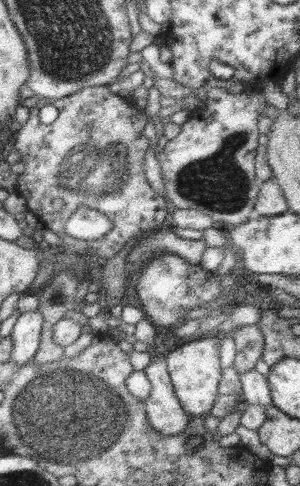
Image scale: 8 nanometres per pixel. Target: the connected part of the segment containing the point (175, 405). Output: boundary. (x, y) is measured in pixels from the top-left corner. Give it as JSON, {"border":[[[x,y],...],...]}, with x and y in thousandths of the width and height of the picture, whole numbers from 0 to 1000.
{"border":[[[513,728],[480,767],[503,788],[503,809],[480,827],[497,874],[543,895],[600,893],[630,870],[630,854],[587,817],[557,763],[553,728]]]}

